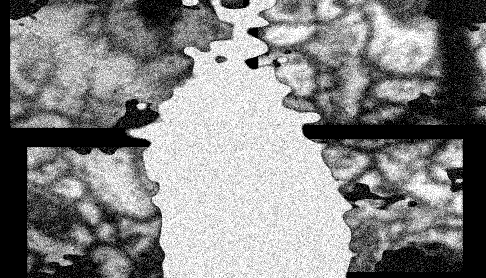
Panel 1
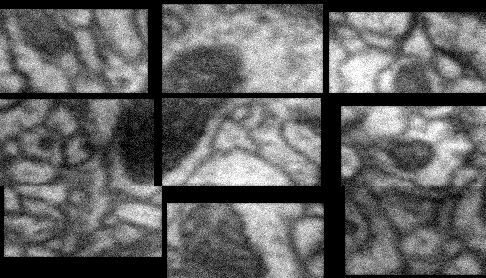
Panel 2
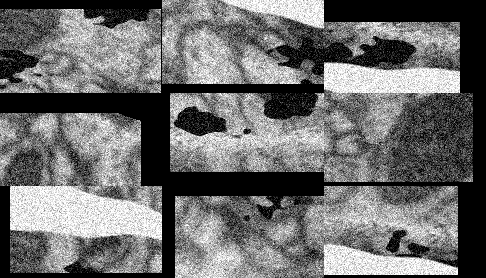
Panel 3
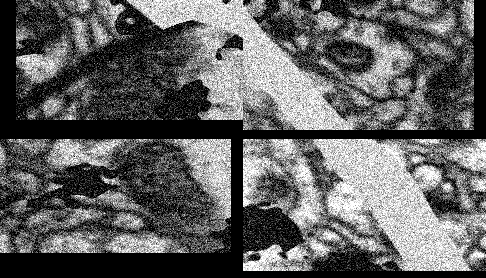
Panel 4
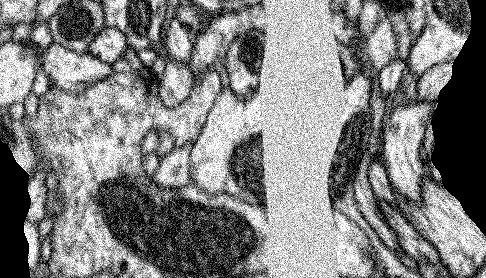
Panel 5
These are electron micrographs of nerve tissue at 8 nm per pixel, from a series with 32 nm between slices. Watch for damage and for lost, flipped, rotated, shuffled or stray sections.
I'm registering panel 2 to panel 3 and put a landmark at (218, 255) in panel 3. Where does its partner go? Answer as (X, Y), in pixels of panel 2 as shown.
(446, 145)

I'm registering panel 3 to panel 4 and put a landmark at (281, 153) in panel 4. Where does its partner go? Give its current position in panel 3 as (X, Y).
(288, 161)

